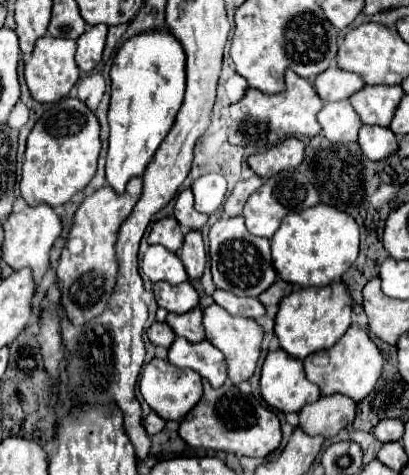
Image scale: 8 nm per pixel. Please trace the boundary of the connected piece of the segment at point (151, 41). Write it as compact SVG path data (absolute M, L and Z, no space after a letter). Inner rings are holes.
M166 30L138 34L118 50L110 70L110 148L106 156L106 182L118 194L126 190L128 180L144 174L158 146L172 128L184 96L184 64L186 56L180 42Z

